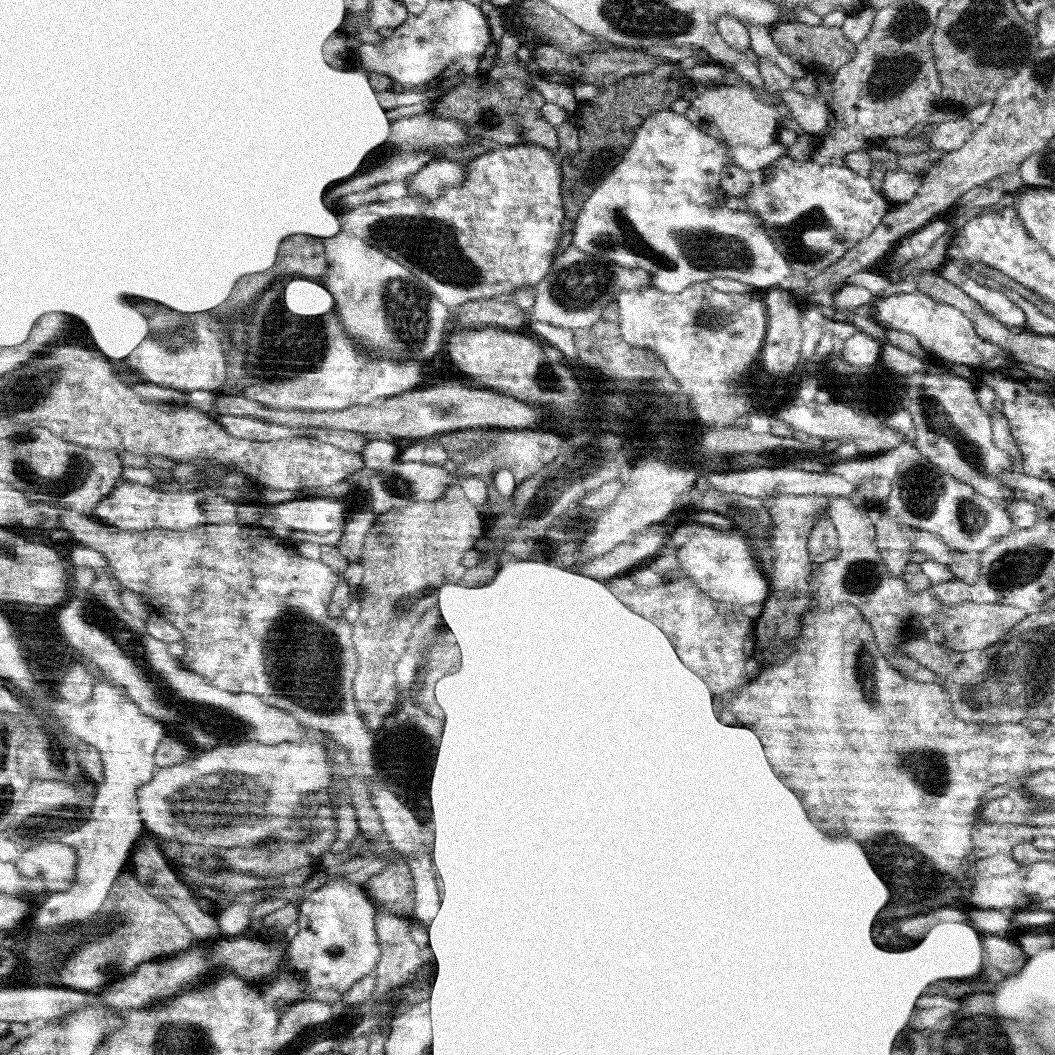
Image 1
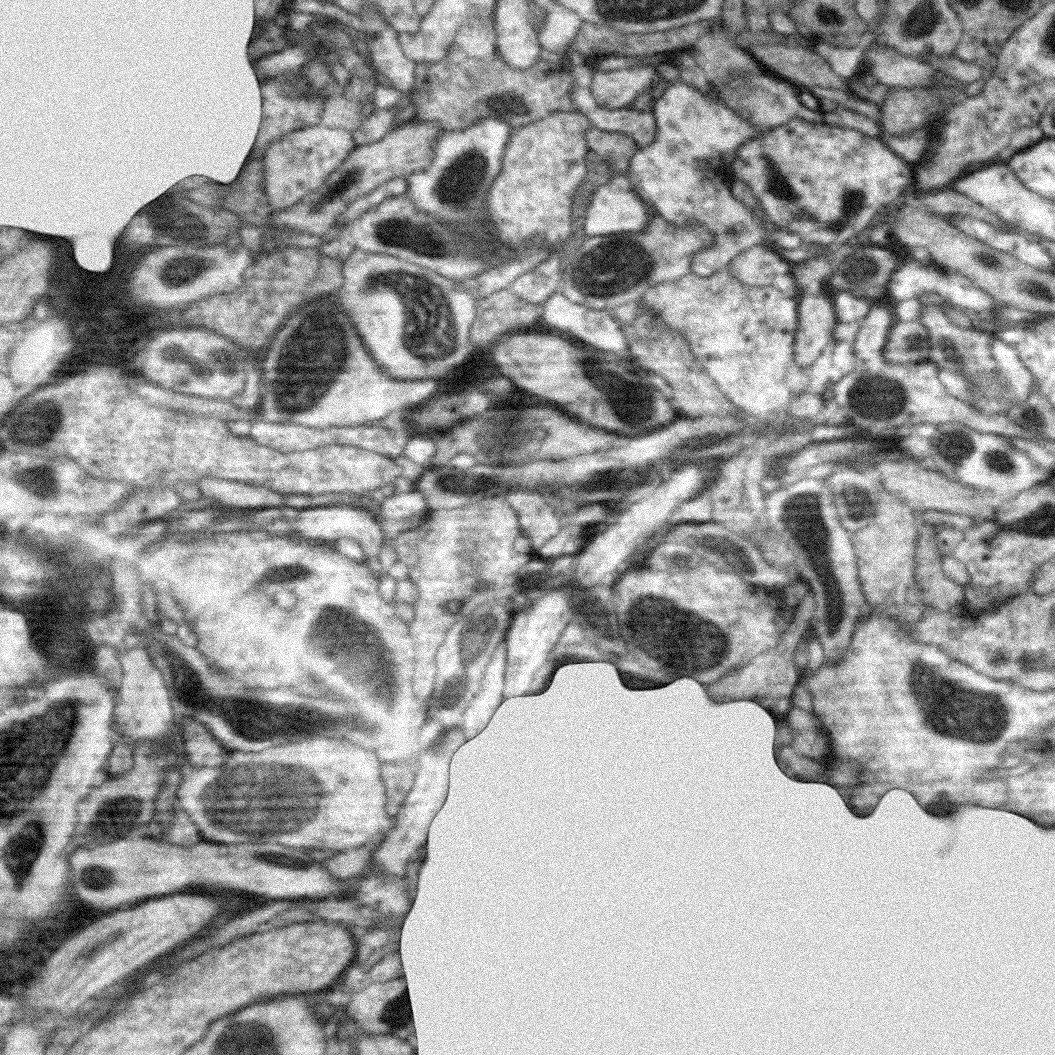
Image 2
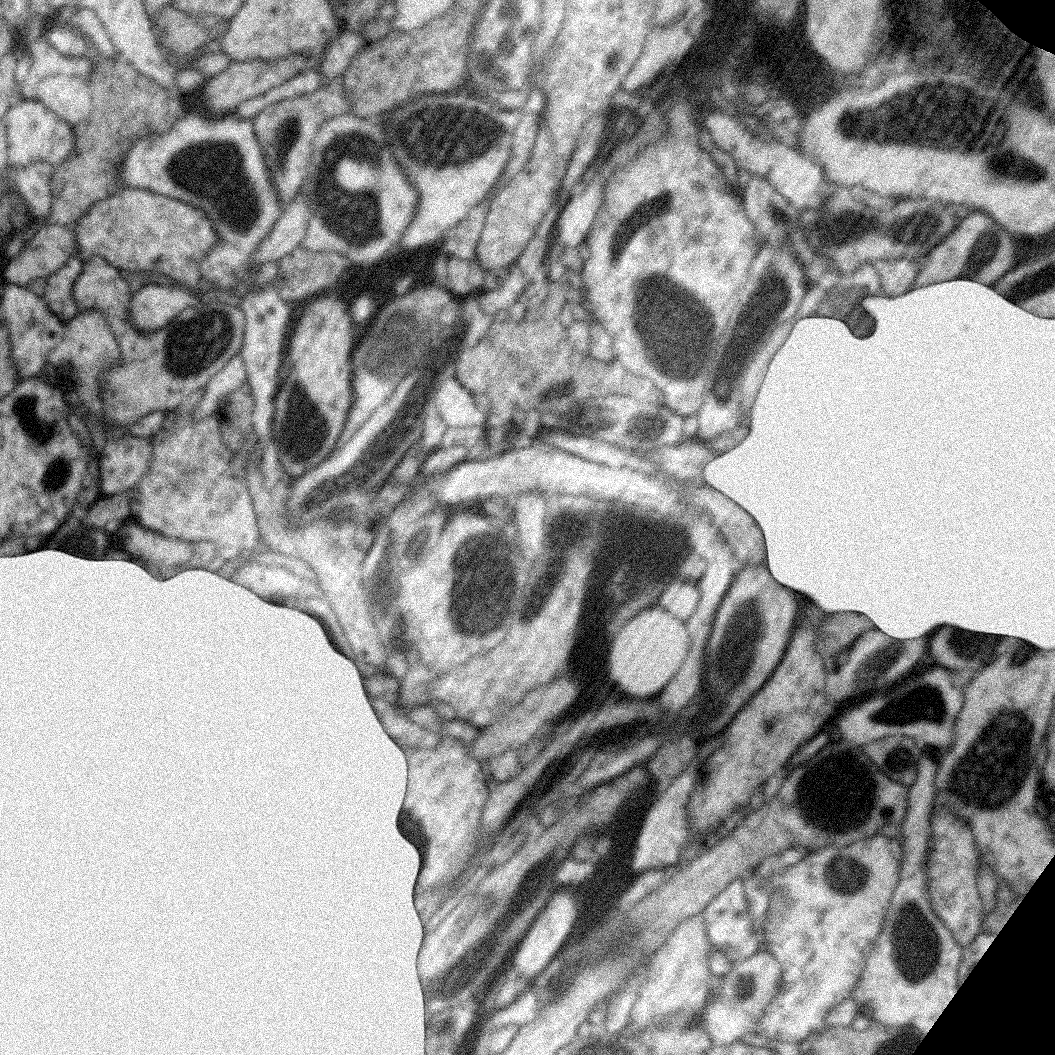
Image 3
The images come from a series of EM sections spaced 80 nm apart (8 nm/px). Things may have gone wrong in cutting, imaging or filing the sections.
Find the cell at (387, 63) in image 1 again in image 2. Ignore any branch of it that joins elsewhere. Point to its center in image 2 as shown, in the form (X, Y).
(453, 6)

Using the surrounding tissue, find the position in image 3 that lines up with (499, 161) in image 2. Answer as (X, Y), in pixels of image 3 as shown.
(167, 187)

